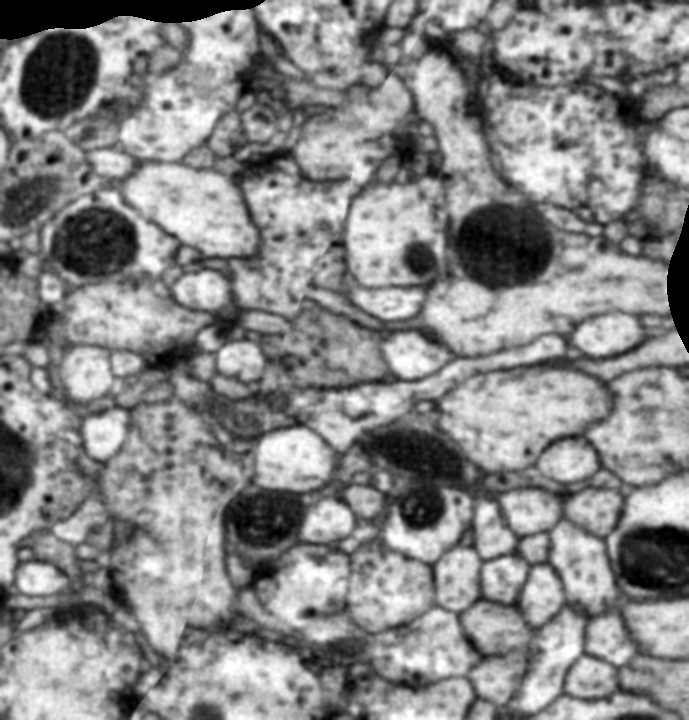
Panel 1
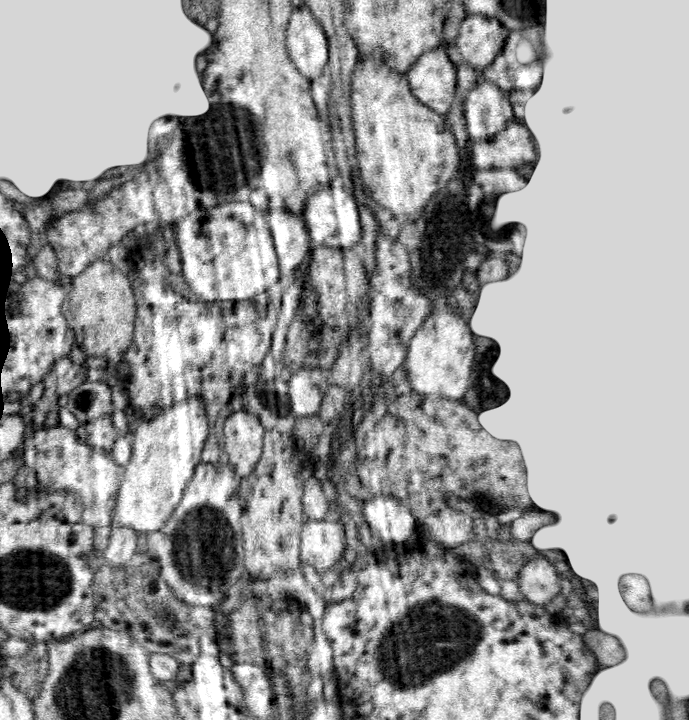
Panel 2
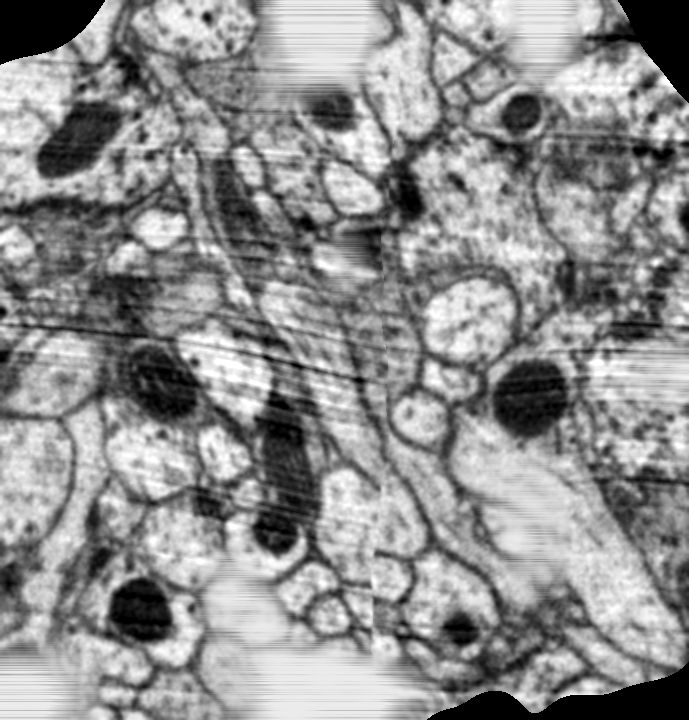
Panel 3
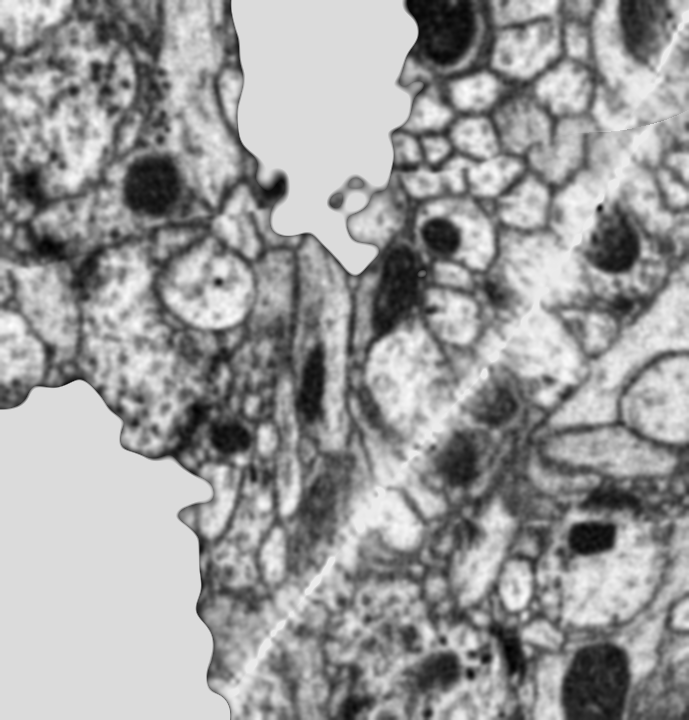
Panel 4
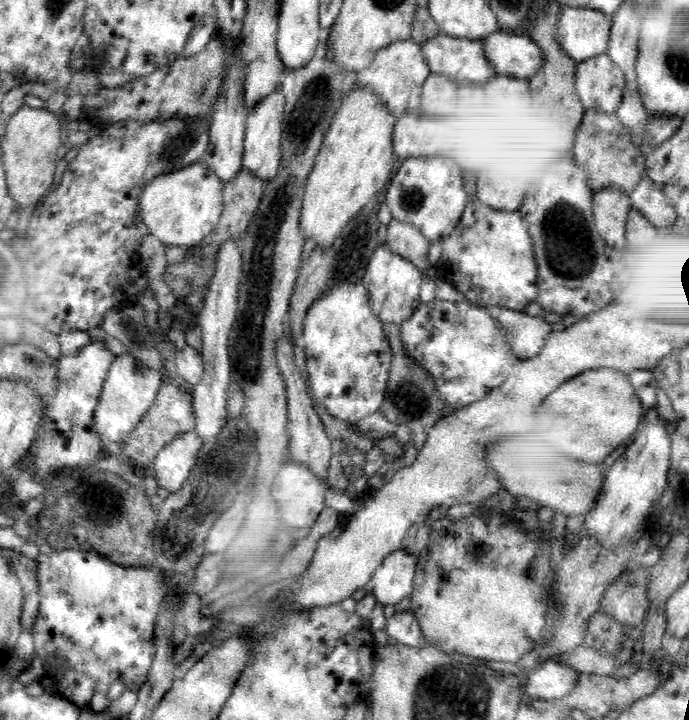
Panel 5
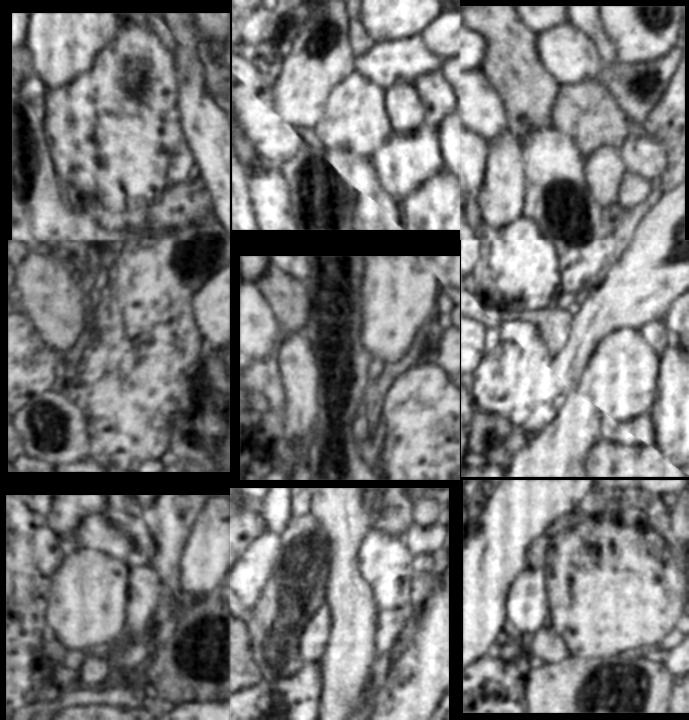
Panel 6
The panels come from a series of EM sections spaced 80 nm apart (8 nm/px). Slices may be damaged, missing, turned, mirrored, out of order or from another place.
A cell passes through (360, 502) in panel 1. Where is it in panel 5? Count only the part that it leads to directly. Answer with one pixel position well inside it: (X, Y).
(402, 239)

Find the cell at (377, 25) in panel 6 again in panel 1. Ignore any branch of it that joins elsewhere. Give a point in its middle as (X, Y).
(597, 510)

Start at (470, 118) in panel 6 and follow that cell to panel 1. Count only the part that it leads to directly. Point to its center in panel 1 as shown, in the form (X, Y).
(541, 599)

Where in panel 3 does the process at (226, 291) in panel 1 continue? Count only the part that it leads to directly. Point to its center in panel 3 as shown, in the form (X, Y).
(353, 194)

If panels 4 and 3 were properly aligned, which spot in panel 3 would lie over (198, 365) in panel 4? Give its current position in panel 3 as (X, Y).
(439, 248)

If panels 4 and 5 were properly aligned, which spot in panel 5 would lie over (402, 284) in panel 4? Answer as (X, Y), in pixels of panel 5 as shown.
(356, 250)

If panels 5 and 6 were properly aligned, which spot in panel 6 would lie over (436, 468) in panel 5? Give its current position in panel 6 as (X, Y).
(528, 487)

